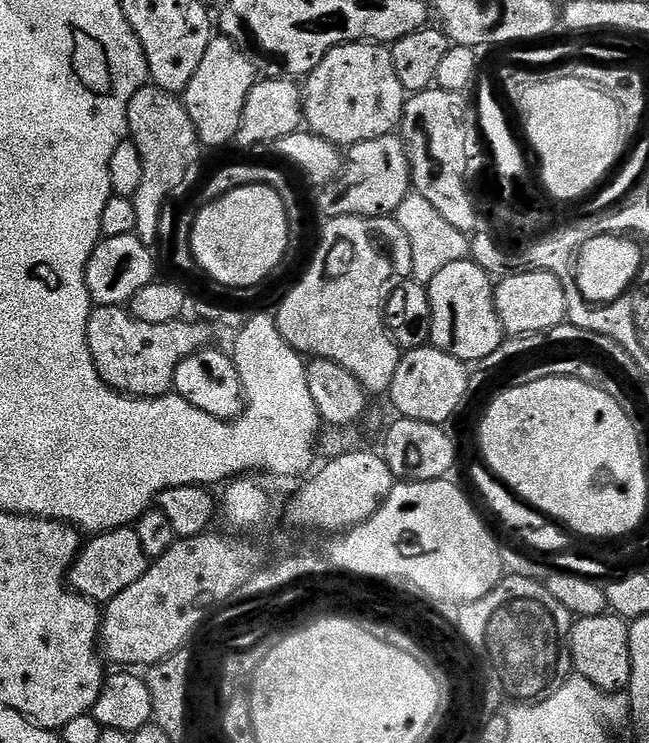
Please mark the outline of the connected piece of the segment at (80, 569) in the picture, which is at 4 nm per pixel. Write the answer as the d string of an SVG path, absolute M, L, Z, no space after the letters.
M135 527L116 528L112 532L93 535L89 540L92 541L89 544L87 541L81 547L75 562L68 570L66 580L73 592L104 606L109 600L118 598L118 594L122 594L126 586L134 586L138 578L148 573L150 561L146 550L142 550L142 542Z

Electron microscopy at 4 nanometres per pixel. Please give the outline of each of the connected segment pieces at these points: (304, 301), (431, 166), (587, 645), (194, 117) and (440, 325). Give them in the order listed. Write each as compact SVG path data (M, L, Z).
M333 216L327 223L312 265L275 313L276 324L295 352L338 362L368 393L387 393L402 352L388 335L384 305L388 293L412 275L410 238L391 216Z
M435 86L409 95L404 101L402 139L408 145L415 195L426 198L454 230L472 234L477 231L480 216L468 189L468 159L482 145L482 135L468 98L463 92L447 92Z
M615 614L579 617L572 625L572 637L568 640L575 675L594 682L601 693L623 693L632 677L629 627L629 621Z
M217 35L210 46L206 46L202 63L198 65L194 78L190 78L190 86L182 93L190 122L194 122L194 130L205 149L224 148L231 140L235 141L239 137L242 110L257 79L256 65L233 40Z
M471 258L450 262L450 266L445 266L439 274L434 274L434 278L426 287L430 298L431 347L441 348L446 354L472 366L482 358L490 358L490 354L494 354L494 350L504 344L506 333L498 318L494 280L485 268L475 264Z

